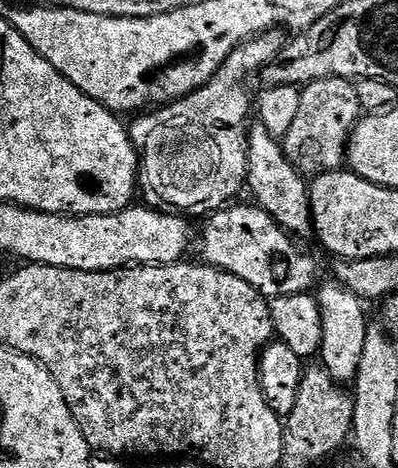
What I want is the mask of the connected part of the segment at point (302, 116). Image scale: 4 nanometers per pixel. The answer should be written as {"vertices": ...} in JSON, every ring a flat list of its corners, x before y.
{"vertices":[[336,76,321,78,312,84,302,85,299,97,301,106,297,110,297,119,293,126,289,126,289,134,281,140,287,157,307,178,317,177,323,172,340,171,347,158,351,132,364,115,354,83]]}

